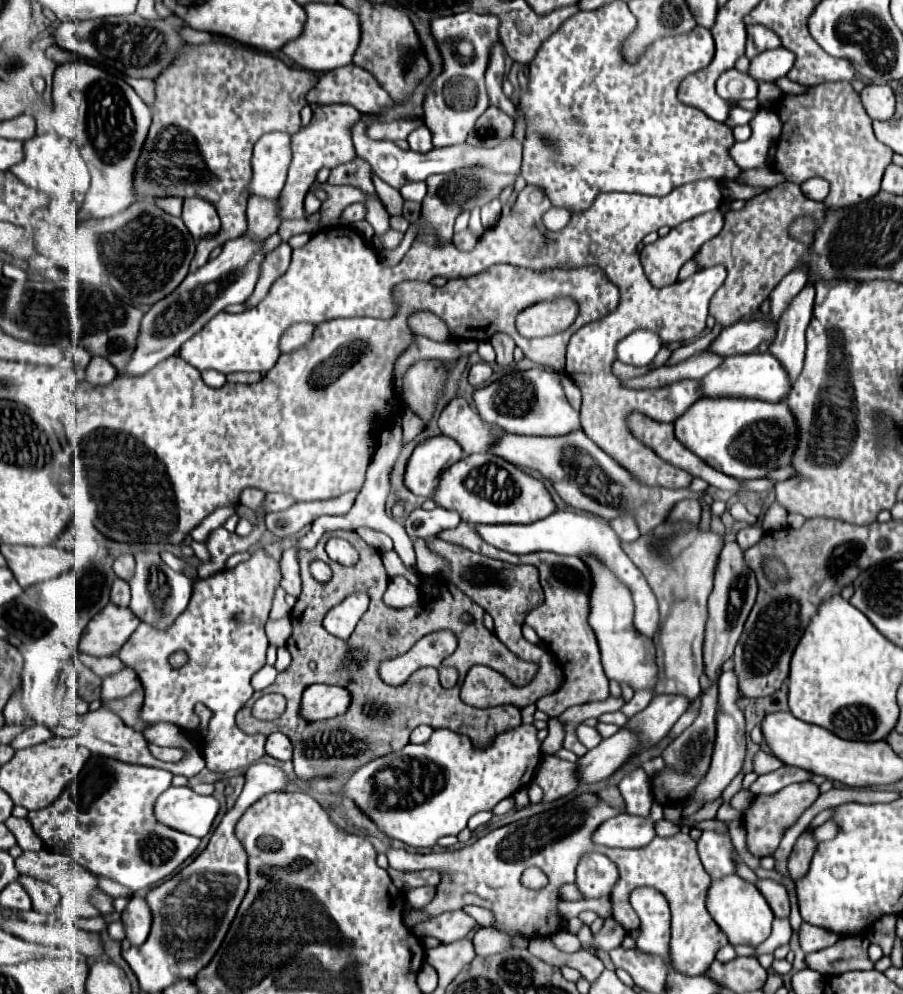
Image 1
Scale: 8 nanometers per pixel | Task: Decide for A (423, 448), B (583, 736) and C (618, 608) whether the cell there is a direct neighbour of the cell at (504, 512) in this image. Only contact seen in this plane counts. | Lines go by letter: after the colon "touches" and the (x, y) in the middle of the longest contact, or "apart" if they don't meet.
A: touches (442, 472)
B: apart
C: apart

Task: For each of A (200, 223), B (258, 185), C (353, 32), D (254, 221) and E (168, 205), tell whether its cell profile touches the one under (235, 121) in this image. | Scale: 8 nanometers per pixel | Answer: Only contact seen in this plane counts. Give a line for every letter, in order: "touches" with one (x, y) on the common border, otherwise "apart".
A: touches (213, 206)
B: touches (252, 153)
C: touches (307, 69)
D: touches (246, 214)
E: touches (169, 196)

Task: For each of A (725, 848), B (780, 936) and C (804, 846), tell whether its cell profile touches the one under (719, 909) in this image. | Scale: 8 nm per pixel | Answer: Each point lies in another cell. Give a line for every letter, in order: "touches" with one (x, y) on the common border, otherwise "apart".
A: touches (722, 876)
B: touches (769, 935)
C: apart

